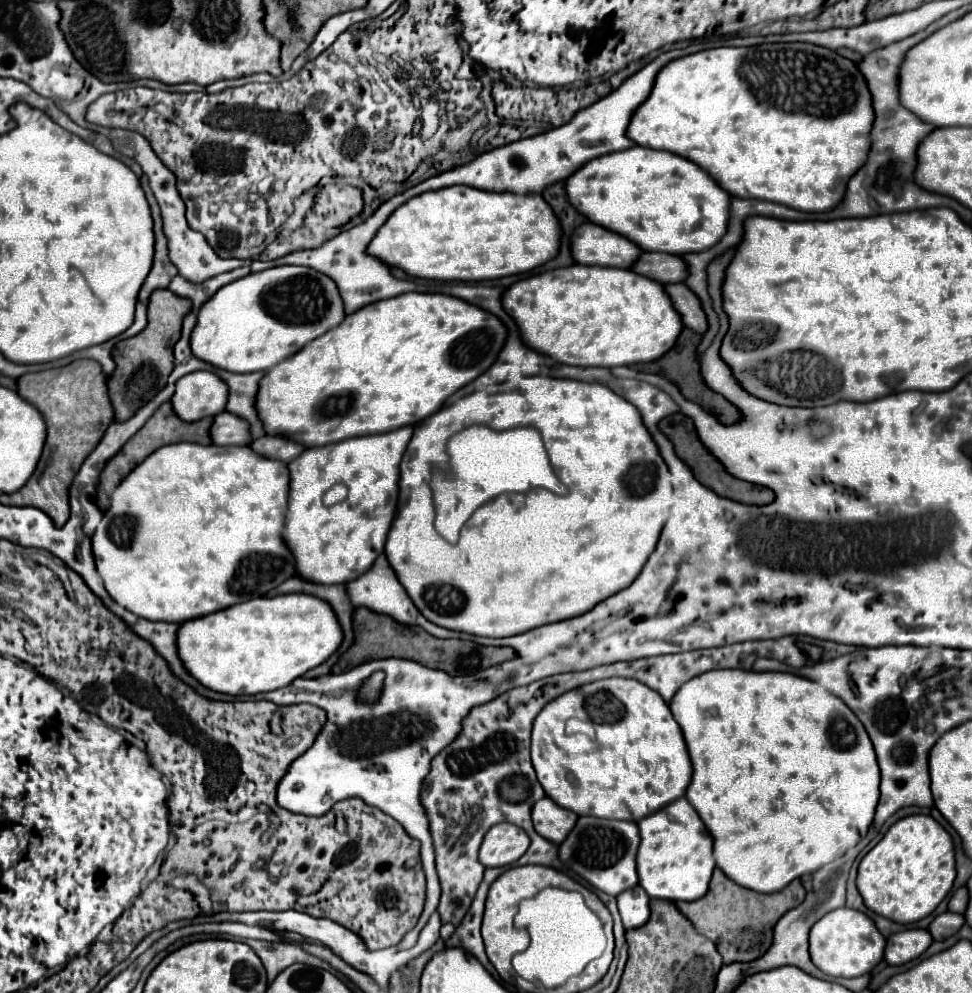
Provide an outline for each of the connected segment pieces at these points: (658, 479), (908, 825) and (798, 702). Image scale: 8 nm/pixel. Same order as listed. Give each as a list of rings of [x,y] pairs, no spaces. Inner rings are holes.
[[[541,375],[505,381],[491,385],[491,389],[475,391],[413,427],[413,437],[401,461],[397,515],[385,543],[385,555],[415,607],[431,623],[481,637],[511,637],[547,623],[577,617],[627,587],[639,575],[659,541],[659,533],[667,521],[671,491],[669,469],[651,435],[645,431],[639,411],[609,387]],[[471,425],[489,425],[495,431],[535,427],[543,437],[557,479],[565,483],[569,493],[553,495],[551,491],[535,491],[499,495],[485,507],[479,507],[469,523],[465,523],[459,551],[457,545],[451,545],[435,531],[429,481],[433,467],[445,467],[449,463],[447,441]]]
[[[909,815],[899,819],[885,837],[861,859],[857,889],[877,915],[895,923],[913,923],[929,913],[947,897],[955,881],[955,851],[951,835],[929,815]]]
[[[713,669],[685,683],[685,687],[681,687],[681,691],[677,691],[677,695],[671,699],[669,707],[671,707],[671,713],[675,715],[675,721],[679,723],[683,731],[691,763],[693,763],[693,781],[685,797],[695,807],[695,811],[701,815],[703,823],[713,835],[713,843],[715,843],[713,857],[715,857],[717,867],[737,885],[753,889],[757,893],[781,891],[793,879],[805,873],[815,873],[823,865],[835,861],[847,849],[853,849],[867,835],[869,825],[875,815],[877,801],[879,801],[879,765],[875,759],[875,751],[857,715],[835,693],[831,693],[823,685],[788,672],[758,672],[743,671],[743,669],[717,669],[715,671]]]

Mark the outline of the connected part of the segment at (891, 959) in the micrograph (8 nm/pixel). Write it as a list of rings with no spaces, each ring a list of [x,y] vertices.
[[[909,929],[901,933],[893,933],[887,937],[885,945],[885,961],[889,965],[903,965],[911,959],[917,959],[929,945],[931,935],[925,929]]]

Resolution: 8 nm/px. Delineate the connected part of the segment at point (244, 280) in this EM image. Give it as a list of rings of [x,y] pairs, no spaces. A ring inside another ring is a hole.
[[[273,267],[259,273],[249,273],[233,283],[221,287],[203,307],[199,309],[197,325],[191,333],[191,351],[197,359],[231,373],[253,373],[253,371],[267,371],[269,367],[281,363],[289,355],[297,353],[309,341],[317,339],[319,335],[327,333],[335,325],[345,319],[345,311],[341,307],[341,297],[337,295],[335,283],[313,271],[311,267]]]

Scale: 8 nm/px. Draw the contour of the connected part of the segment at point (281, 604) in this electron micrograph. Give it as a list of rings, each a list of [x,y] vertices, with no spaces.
[[[277,595],[237,603],[223,611],[185,621],[177,629],[177,655],[203,687],[227,695],[257,695],[301,677],[329,659],[341,645],[341,627],[313,595]]]

